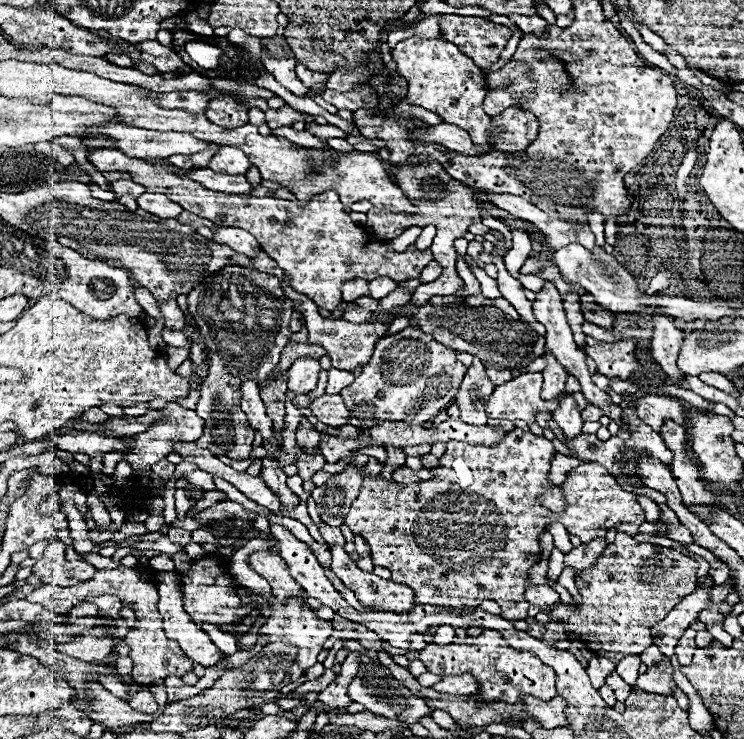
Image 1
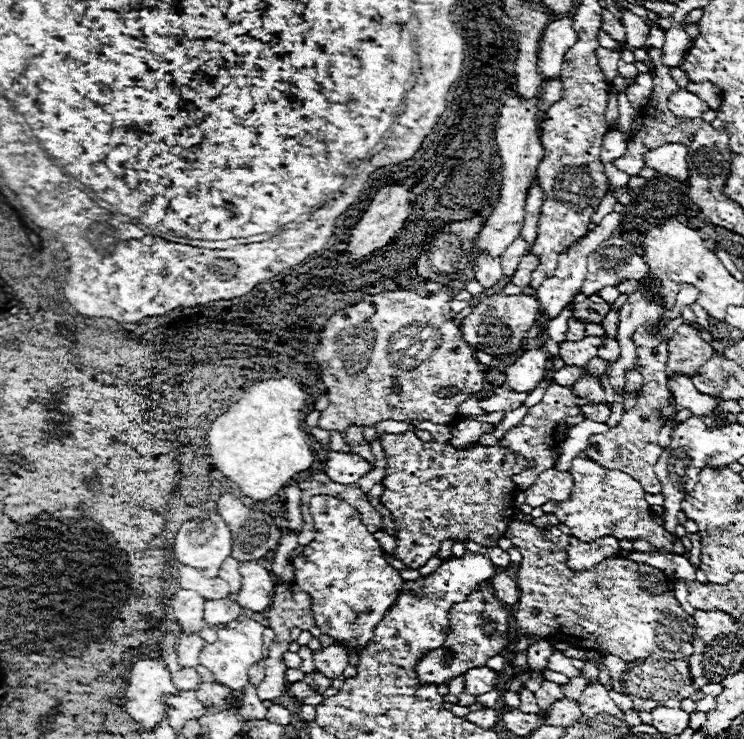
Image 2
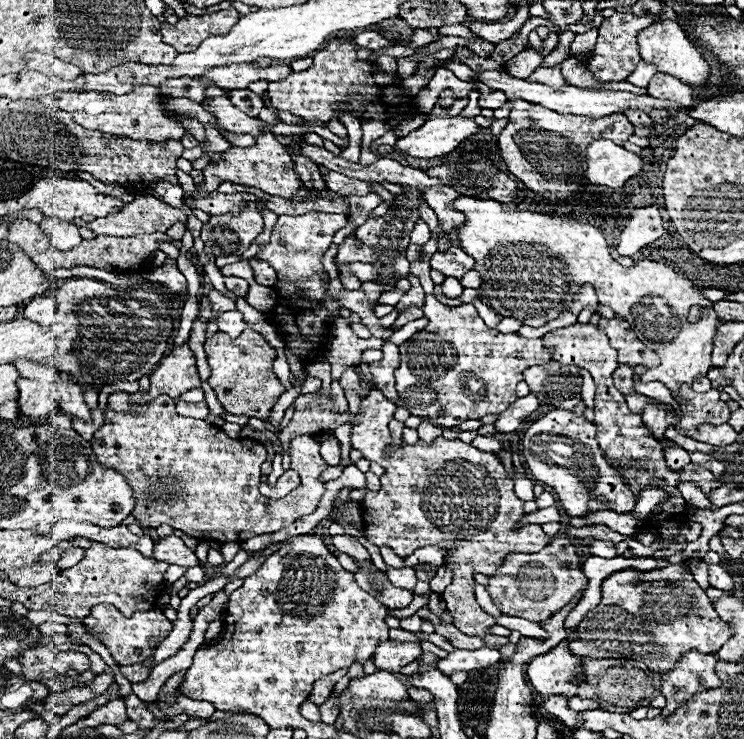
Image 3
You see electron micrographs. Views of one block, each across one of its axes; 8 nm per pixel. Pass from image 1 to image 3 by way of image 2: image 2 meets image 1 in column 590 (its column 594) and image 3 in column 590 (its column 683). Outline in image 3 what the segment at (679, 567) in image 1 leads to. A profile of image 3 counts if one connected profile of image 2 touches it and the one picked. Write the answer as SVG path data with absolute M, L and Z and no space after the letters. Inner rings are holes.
M626 568L602 582L602 600L574 628L576 642L570 642L574 656L594 660L628 658L640 660L650 672L666 672L682 652L700 650L714 654L728 640L728 626L716 614L712 600L696 580L654 580L636 582L640 570Z

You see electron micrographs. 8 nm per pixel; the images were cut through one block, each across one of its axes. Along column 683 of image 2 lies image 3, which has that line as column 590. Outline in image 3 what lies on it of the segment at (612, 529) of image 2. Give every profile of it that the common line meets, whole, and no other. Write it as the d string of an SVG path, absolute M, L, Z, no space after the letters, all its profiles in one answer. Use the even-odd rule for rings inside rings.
M592 540L590 554L592 556L602 556L602 558L614 558L616 556L616 544L604 542L604 540Z

